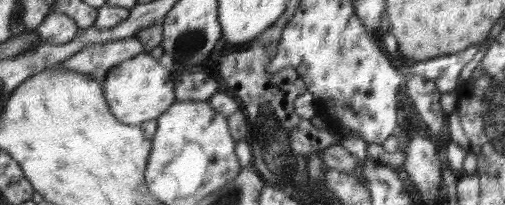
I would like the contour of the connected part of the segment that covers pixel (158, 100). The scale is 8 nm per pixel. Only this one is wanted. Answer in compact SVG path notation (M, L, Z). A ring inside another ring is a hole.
M145 51L112 67L102 84L112 113L127 125L140 126L156 120L177 102L173 73L169 64L151 57Z

